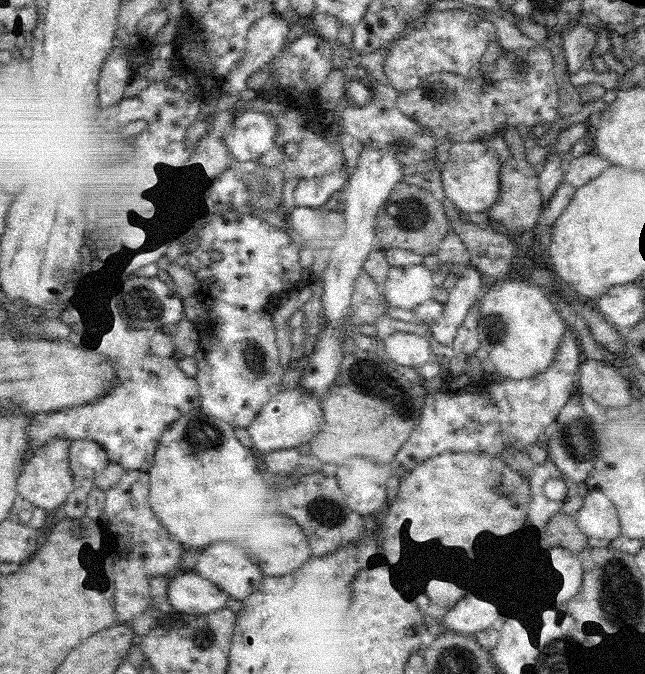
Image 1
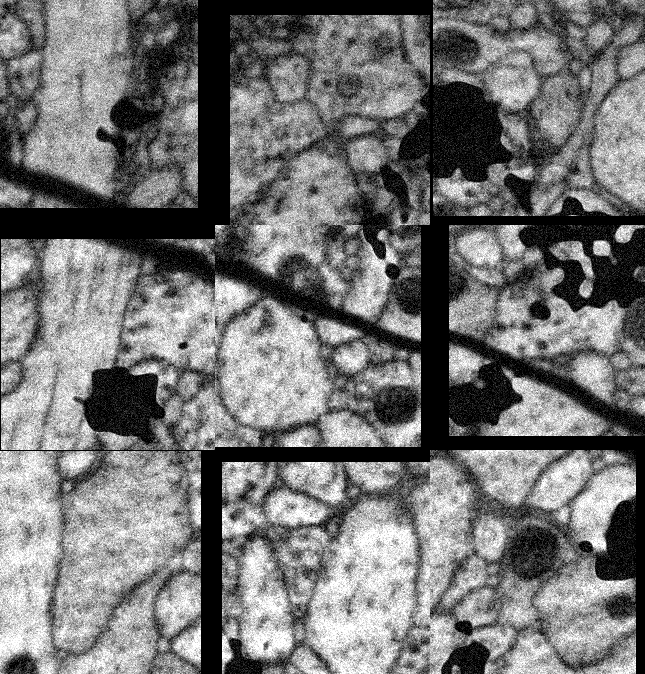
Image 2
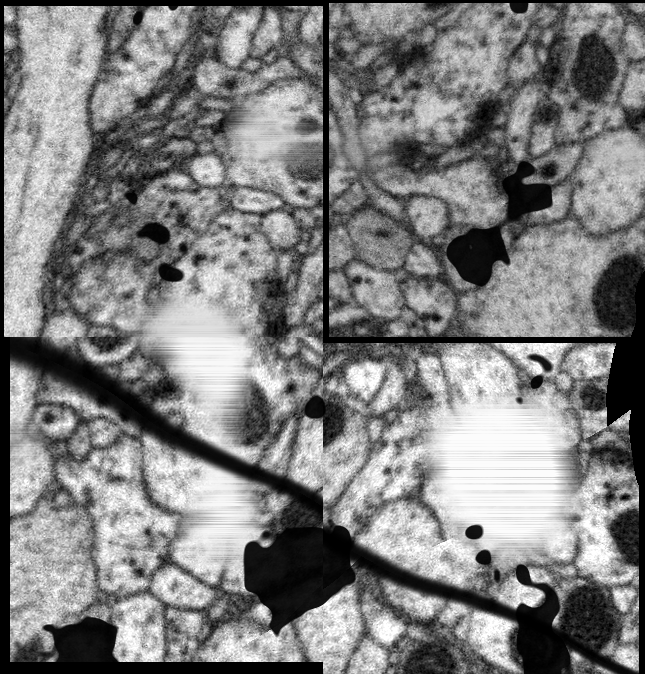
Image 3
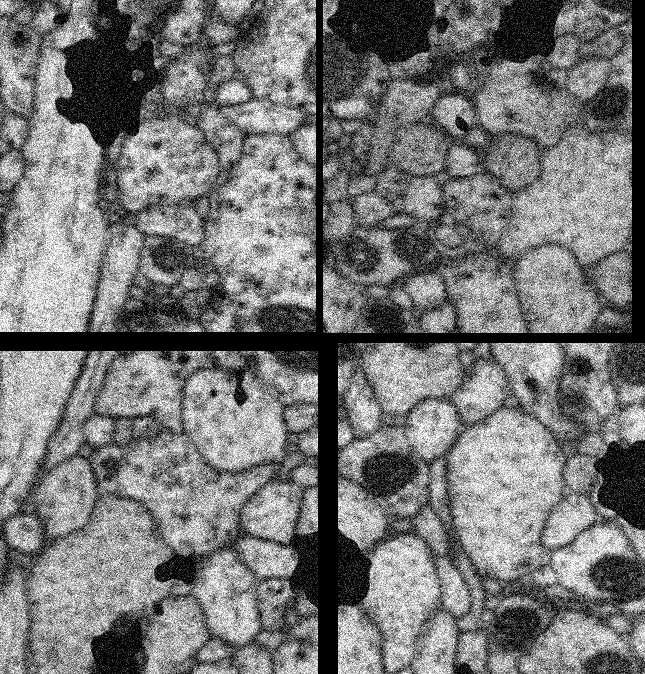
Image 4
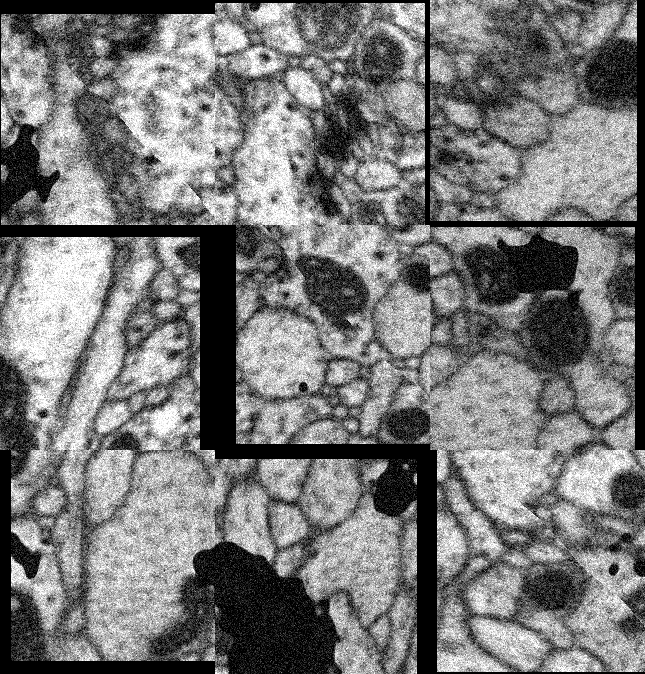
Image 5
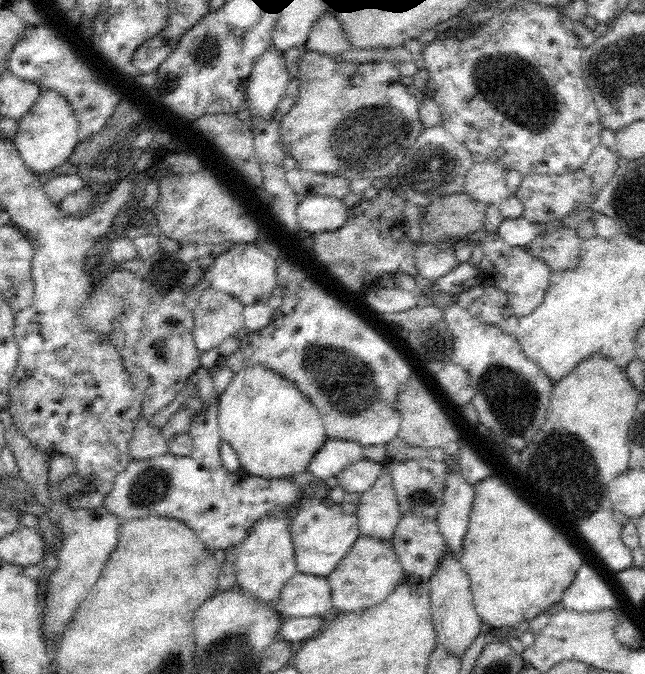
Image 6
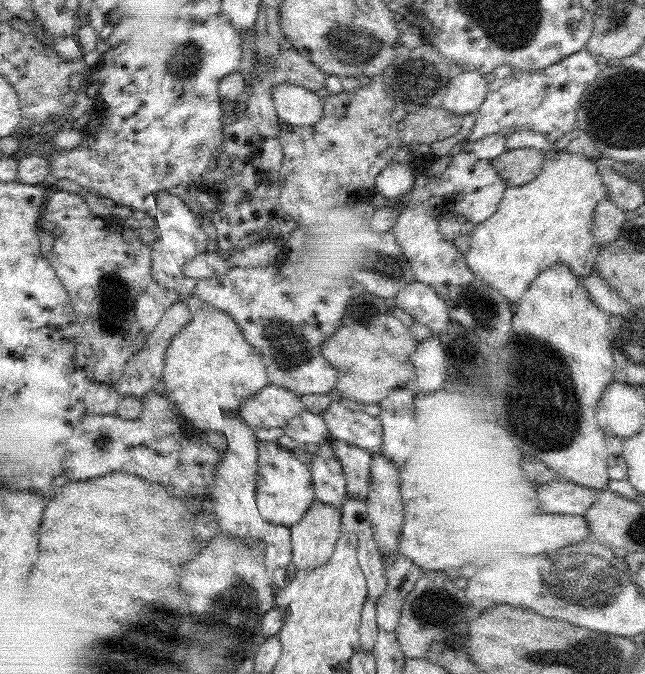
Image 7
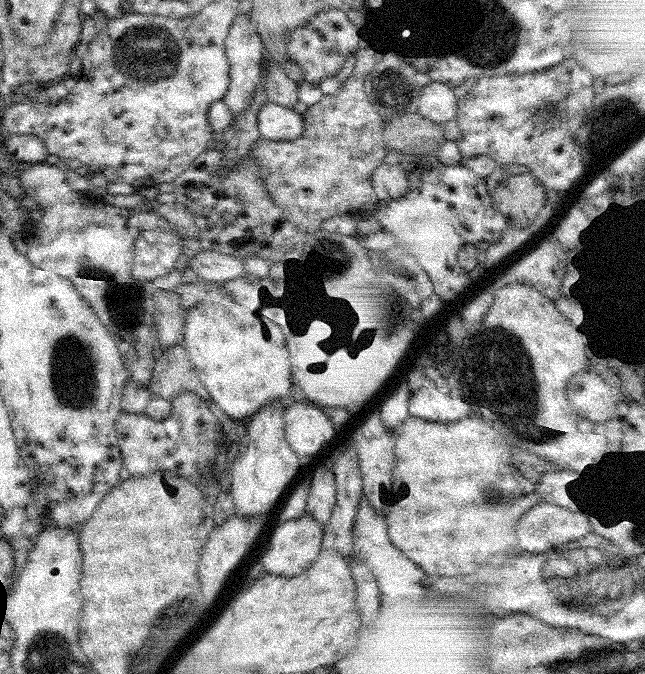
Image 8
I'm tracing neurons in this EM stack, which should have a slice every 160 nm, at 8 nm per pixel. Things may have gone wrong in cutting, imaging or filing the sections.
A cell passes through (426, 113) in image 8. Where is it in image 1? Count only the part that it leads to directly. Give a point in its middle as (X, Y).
(470, 179)

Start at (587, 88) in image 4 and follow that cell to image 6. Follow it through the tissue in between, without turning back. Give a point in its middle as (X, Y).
(637, 140)

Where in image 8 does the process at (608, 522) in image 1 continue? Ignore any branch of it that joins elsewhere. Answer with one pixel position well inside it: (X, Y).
(593, 400)

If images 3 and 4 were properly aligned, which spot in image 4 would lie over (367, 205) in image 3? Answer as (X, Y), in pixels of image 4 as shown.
(400, 114)

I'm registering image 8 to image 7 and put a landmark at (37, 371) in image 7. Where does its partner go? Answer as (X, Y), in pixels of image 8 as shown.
(65, 378)

